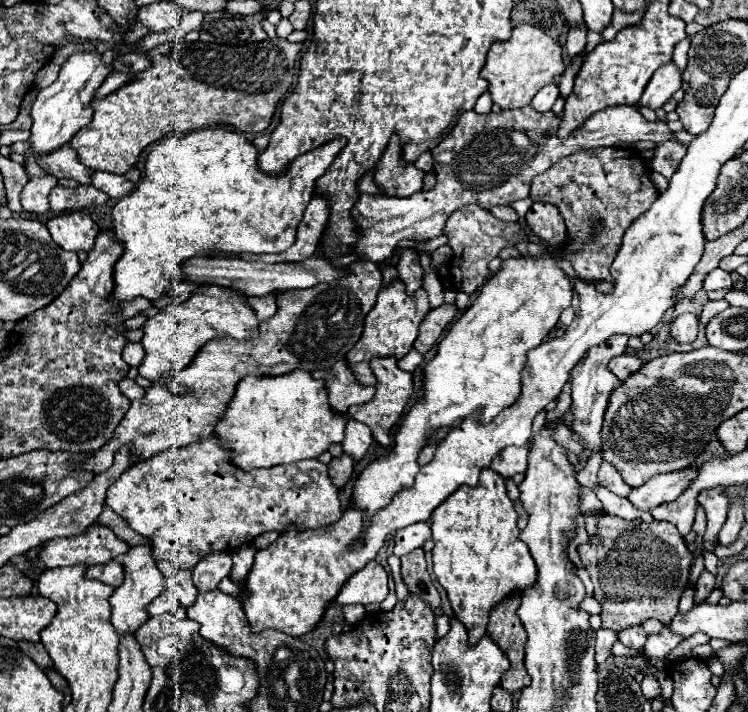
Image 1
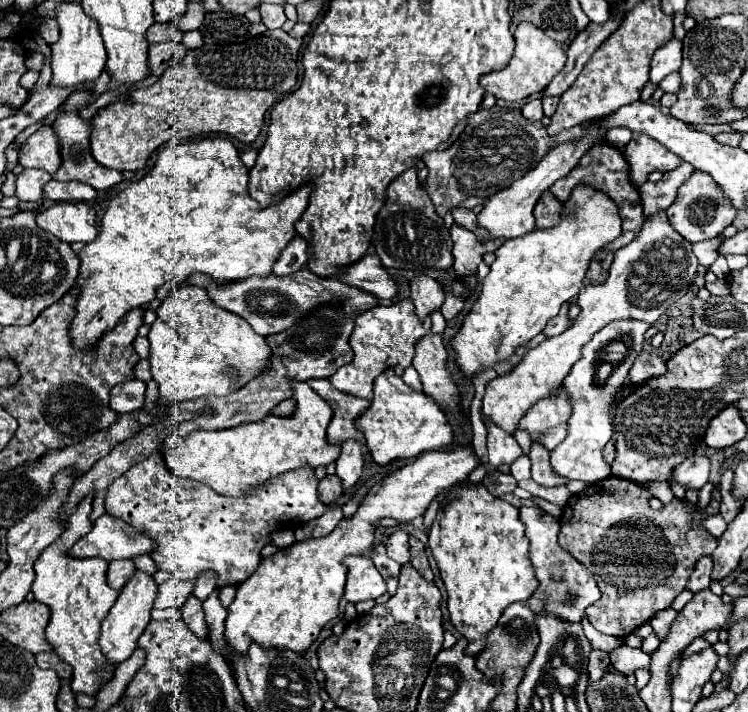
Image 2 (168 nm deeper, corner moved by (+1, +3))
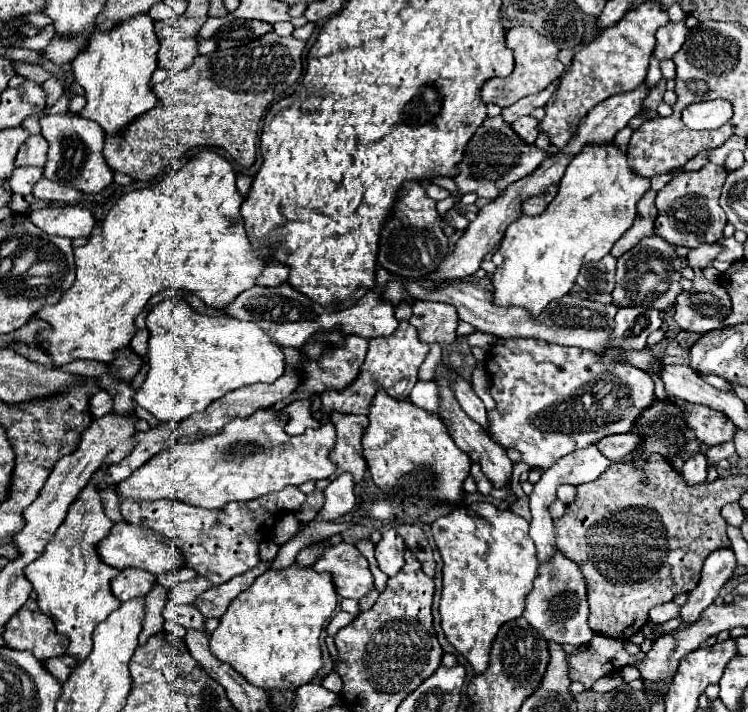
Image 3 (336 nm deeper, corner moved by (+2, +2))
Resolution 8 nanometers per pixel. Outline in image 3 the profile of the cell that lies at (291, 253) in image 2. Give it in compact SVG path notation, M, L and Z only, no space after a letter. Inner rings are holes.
M266 265L266 269L260 273L260 277L256 279L256 285L262 287L278 287L282 283L286 283L288 277L288 269L286 265Z

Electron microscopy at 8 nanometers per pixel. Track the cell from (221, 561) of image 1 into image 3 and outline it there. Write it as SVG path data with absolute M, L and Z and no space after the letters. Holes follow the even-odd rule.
M168 601L164 607L164 619L174 621L182 625L184 629L196 629L196 631L206 631L204 627L204 617L192 607L192 605L178 605L174 601Z

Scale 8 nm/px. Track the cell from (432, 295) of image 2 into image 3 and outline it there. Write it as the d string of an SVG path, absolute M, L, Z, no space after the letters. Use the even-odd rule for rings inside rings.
M416 301L410 323L416 327L418 337L428 345L440 343L448 347L456 341L458 315L448 303Z

